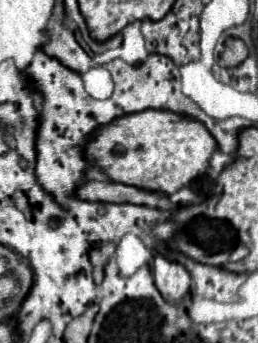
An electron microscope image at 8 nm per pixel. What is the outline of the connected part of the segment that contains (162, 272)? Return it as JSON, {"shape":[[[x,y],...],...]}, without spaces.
{"shape":[[[156,256],[152,274],[154,274],[156,288],[168,302],[180,302],[188,296],[190,274],[186,272],[186,268],[182,268],[182,264],[176,264],[162,256]]]}

